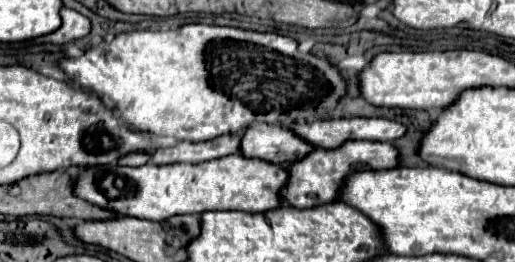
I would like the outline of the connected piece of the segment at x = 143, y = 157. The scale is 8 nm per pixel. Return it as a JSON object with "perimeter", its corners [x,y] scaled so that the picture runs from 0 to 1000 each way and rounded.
{"perimeter":[[[252,580],[252,588],[237,595],[229,611],[229,626],[237,626],[237,634],[276,634],[287,611],[291,611],[291,588],[287,580]]]}

